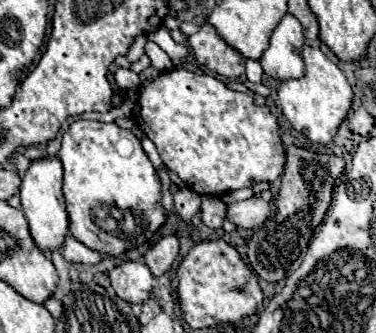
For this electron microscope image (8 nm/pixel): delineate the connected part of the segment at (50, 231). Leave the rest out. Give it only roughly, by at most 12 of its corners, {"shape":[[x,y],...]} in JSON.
{"shape":[[30,162],[20,200],[30,234],[44,252],[68,234],[62,162]]}

